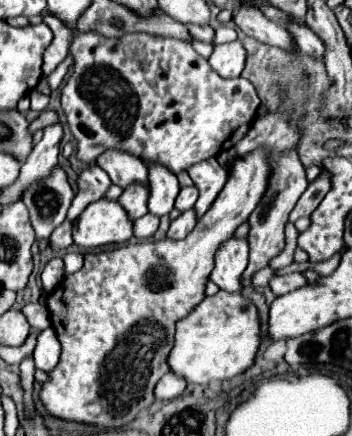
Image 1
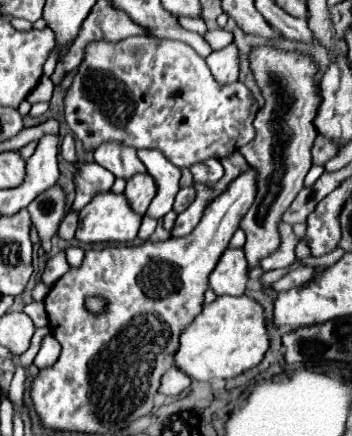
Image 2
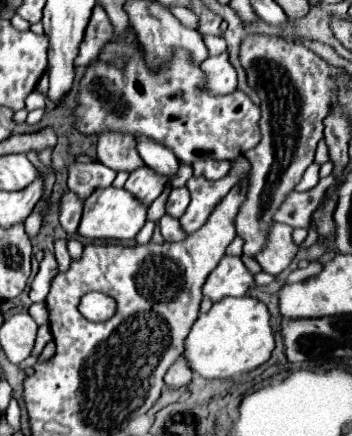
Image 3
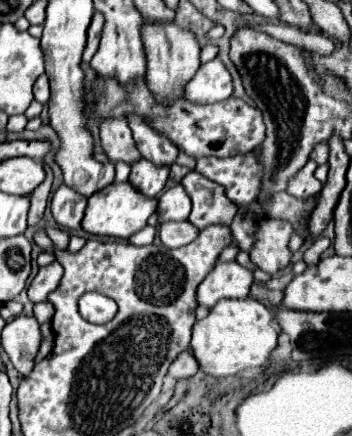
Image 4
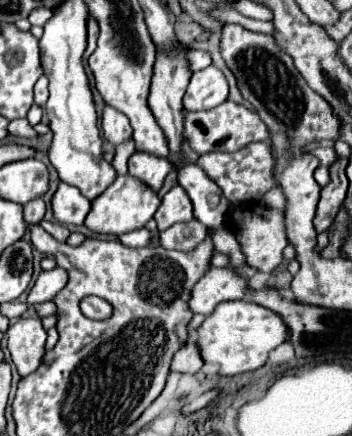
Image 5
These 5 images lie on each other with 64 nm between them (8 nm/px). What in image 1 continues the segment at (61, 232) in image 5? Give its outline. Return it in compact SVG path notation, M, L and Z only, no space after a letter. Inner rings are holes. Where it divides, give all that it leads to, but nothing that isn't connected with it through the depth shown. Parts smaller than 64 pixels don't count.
M59 257L51 259L41 274L43 289L47 293L53 292L56 286L62 282L64 273L63 259Z

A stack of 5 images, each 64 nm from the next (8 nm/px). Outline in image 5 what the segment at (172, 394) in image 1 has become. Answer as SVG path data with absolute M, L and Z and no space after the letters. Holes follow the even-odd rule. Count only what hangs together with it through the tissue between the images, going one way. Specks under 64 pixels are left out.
M190 338L190 340L180 348L180 352L174 354L172 370L196 374L196 372L202 368L202 364L204 364L204 362L202 362L202 356L200 356L200 348L198 348L196 340Z

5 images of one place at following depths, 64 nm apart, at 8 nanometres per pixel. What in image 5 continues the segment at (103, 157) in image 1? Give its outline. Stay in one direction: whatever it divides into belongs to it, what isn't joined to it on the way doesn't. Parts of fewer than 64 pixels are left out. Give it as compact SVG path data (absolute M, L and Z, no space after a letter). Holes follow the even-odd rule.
M106 104L102 112L102 134L114 146L128 140L132 136L132 126L128 122L128 116Z

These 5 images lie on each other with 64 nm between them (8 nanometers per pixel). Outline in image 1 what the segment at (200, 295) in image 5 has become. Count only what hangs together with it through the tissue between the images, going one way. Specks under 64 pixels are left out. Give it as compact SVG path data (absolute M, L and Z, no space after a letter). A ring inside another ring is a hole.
M228 240L216 252L216 266L210 274L210 280L226 292L240 292L242 286L242 274L248 264L248 242L246 240Z

